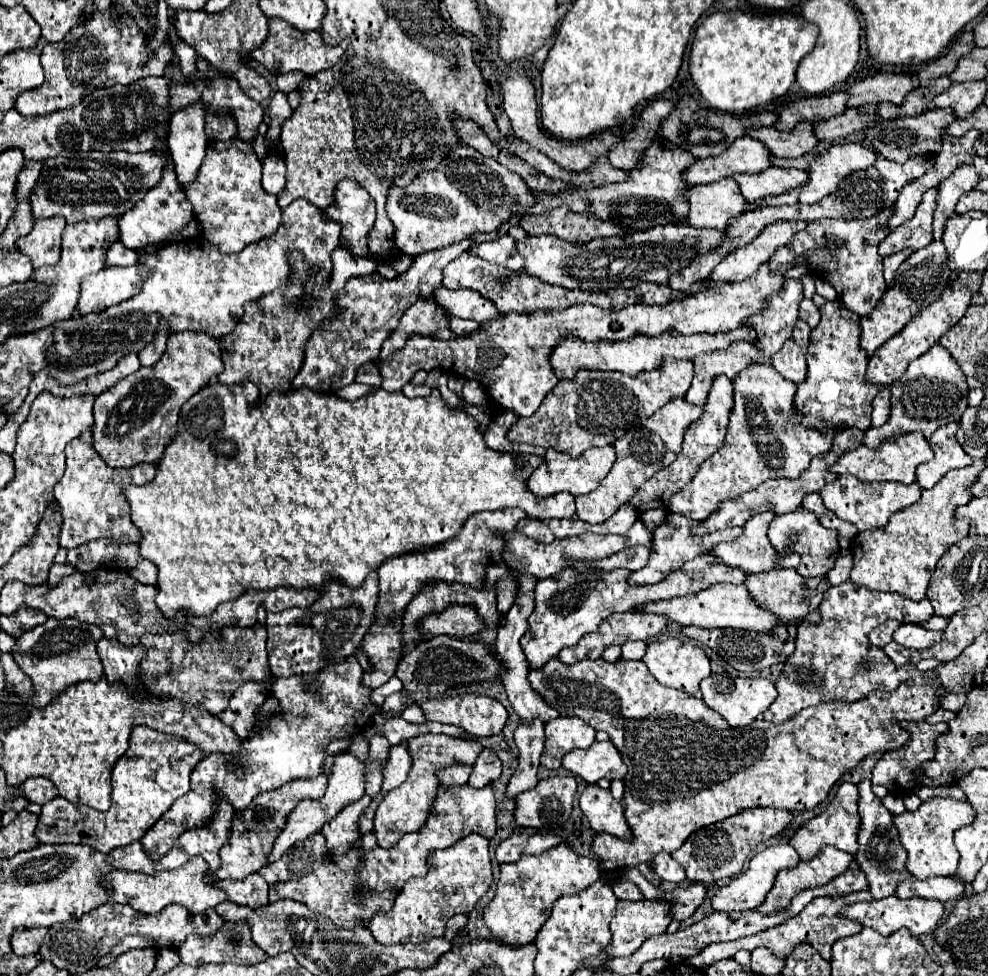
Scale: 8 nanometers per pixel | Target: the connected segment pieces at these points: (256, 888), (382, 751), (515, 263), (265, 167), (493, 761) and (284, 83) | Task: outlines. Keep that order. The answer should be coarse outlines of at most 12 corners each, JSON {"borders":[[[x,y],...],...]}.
{"borders":[[[257,872],[214,885],[236,905],[268,905],[268,883]],[[376,733],[370,739],[370,759],[388,759],[390,743]],[[502,235],[492,243],[472,245],[468,253],[514,271],[524,267],[516,241]],[[268,155],[262,163],[264,191],[278,195],[284,189],[286,163]],[[482,749],[468,783],[484,787],[502,773],[502,761],[492,749]],[[286,73],[278,77],[278,89],[288,95],[298,89],[304,75]]]}

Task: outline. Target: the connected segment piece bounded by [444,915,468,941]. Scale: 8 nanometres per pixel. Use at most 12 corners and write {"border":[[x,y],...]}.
{"border":[[454,915],[447,922],[446,940],[452,939],[466,927],[466,915]]}

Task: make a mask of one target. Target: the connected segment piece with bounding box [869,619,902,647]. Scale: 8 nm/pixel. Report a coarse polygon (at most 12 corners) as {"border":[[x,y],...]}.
{"border":[[888,619],[869,634],[871,645],[886,647],[900,621]]}

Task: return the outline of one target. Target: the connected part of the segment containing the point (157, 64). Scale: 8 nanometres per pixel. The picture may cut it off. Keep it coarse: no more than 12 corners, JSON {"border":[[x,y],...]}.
{"border":[[124,11],[92,19],[40,59],[46,79],[20,115],[50,115],[88,91],[162,77],[176,53],[148,51]]}

